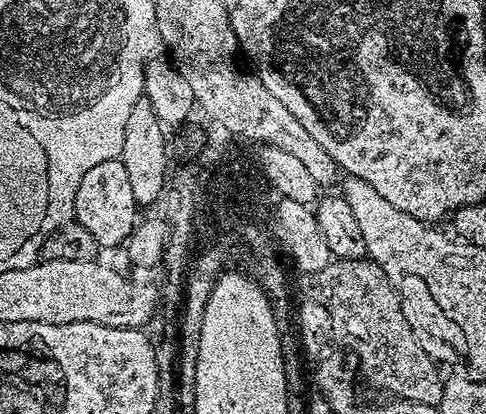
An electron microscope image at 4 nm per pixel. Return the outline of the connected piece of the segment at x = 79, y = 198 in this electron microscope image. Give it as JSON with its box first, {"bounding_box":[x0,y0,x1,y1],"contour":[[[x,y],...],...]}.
{"bounding_box":[73,158,140,249],"contour":[[[120,158],[100,162],[84,174],[76,190],[73,219],[78,220],[80,226],[85,226],[103,249],[125,245],[139,223],[138,212],[140,206],[132,194],[132,181],[128,179],[128,170],[124,170],[124,162]]]}

